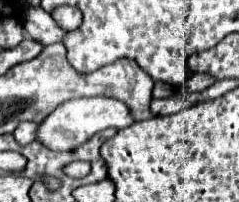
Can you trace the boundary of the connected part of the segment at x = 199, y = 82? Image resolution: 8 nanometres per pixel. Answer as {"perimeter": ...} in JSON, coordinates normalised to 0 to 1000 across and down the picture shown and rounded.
{"perimeter":[[[803,361],[782,416],[791,411],[791,455],[837,455],[879,431],[904,401],[904,386],[874,366]]]}

